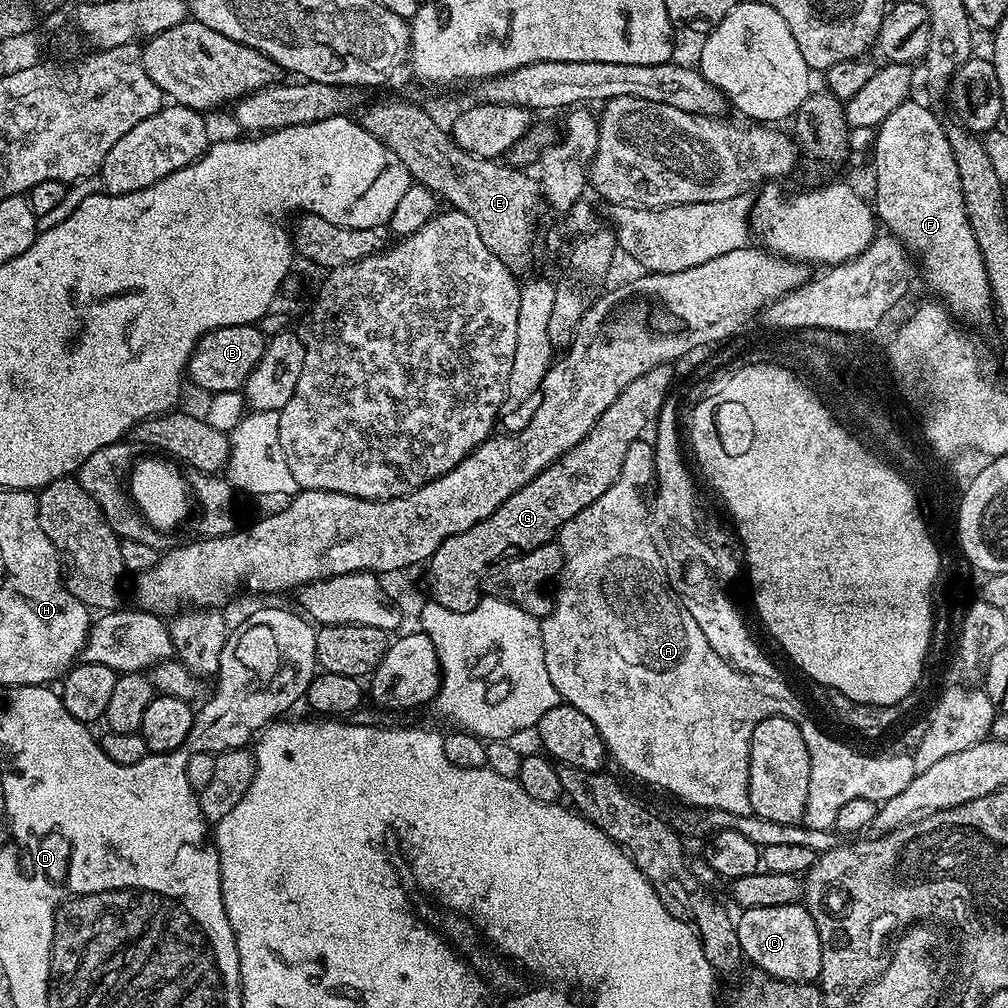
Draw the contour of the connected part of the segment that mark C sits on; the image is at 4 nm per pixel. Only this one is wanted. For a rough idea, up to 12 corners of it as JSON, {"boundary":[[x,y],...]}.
{"boundary":[[803,903],[745,908],[740,955],[787,984],[819,981],[822,946]]}

